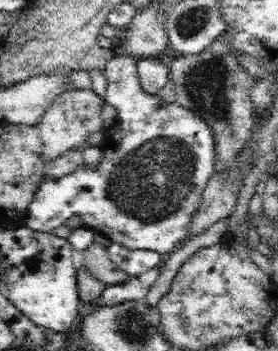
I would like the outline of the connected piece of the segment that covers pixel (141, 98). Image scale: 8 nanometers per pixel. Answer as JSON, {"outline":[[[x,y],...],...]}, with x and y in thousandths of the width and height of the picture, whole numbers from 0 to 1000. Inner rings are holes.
{"outline":[[[410,145],[410,162],[371,199],[371,211],[385,219],[385,256],[378,256],[371,282],[421,311],[424,328],[414,353],[392,365],[392,396],[367,413],[371,450],[363,462],[342,479],[299,464],[270,481],[270,490],[209,504],[205,513],[169,507],[165,496],[158,496],[133,533],[133,547],[126,547],[126,558],[119,558],[119,570],[112,570],[112,581],[97,590],[97,615],[83,644],[112,650],[112,655],[122,658],[140,658],[144,664],[183,661],[183,655],[198,655],[198,650],[241,632],[263,610],[281,610],[299,624],[295,638],[302,644],[324,647],[349,667],[381,670],[396,689],[439,695],[471,712],[486,712],[486,707],[504,707],[507,712],[554,712],[583,724],[586,732],[619,721],[665,687],[665,678],[676,672],[680,635],[694,621],[698,604],[709,604],[723,581],[734,536],[745,530],[759,499],[777,487],[773,396],[759,382],[752,356],[709,322],[644,299],[637,291],[594,291],[568,268],[529,268],[514,256],[496,205],[493,171],[486,165],[460,154],[446,154],[442,145]]]}

